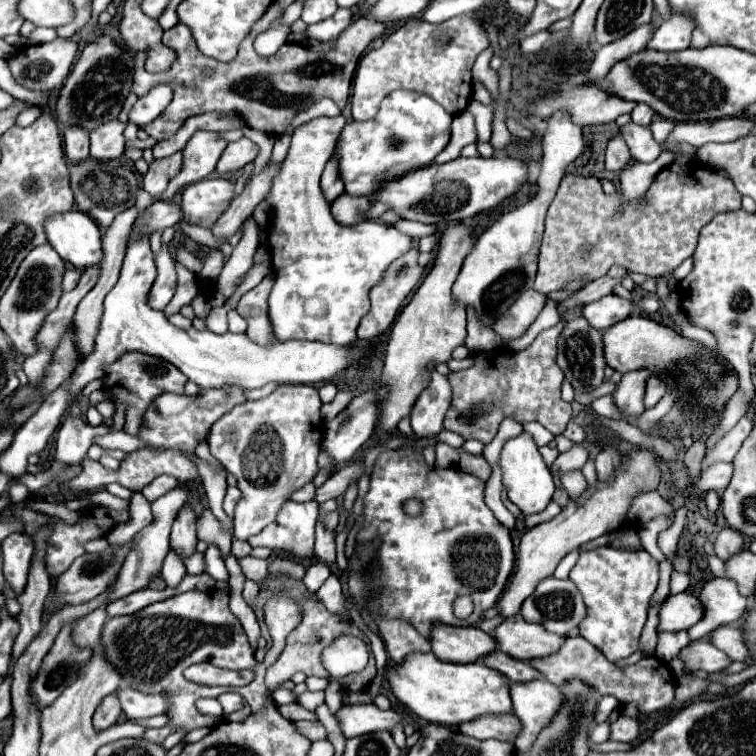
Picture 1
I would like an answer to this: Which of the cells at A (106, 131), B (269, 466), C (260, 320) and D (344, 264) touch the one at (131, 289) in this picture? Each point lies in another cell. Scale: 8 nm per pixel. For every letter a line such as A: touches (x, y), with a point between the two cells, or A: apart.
A: apart
B: touches (296, 384)
C: touches (257, 342)
D: touches (314, 340)

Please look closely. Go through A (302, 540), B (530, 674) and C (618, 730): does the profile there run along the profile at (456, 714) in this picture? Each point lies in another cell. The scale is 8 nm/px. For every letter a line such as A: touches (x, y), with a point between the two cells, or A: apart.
A: apart
B: touches (497, 670)
C: apart

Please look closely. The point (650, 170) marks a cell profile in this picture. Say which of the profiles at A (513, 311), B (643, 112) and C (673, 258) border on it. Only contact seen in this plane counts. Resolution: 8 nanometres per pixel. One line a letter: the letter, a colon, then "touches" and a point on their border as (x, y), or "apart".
A: apart
B: apart
C: touches (620, 195)

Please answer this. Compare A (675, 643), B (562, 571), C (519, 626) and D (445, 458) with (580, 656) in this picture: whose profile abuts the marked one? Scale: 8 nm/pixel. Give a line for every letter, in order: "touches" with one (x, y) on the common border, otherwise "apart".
A: touches (661, 658)
B: apart
C: touches (552, 654)
D: apart

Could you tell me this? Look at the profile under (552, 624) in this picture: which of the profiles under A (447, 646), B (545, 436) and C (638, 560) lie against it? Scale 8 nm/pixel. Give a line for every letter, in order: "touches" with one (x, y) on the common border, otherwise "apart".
A: apart
B: apart
C: touches (581, 598)

